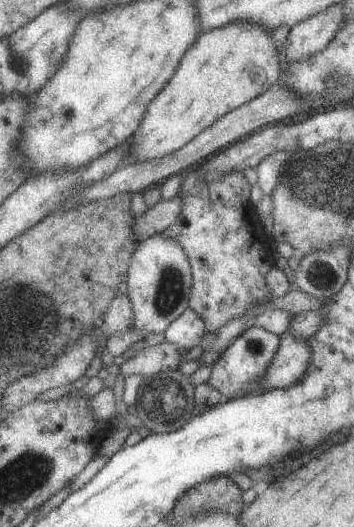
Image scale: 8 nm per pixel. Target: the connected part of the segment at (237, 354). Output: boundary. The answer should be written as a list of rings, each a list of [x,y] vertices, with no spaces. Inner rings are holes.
[[[254,326],[242,330],[215,359],[210,377],[206,383],[217,389],[222,399],[235,397],[260,391],[257,383],[263,378],[263,373],[279,346],[279,336]]]

